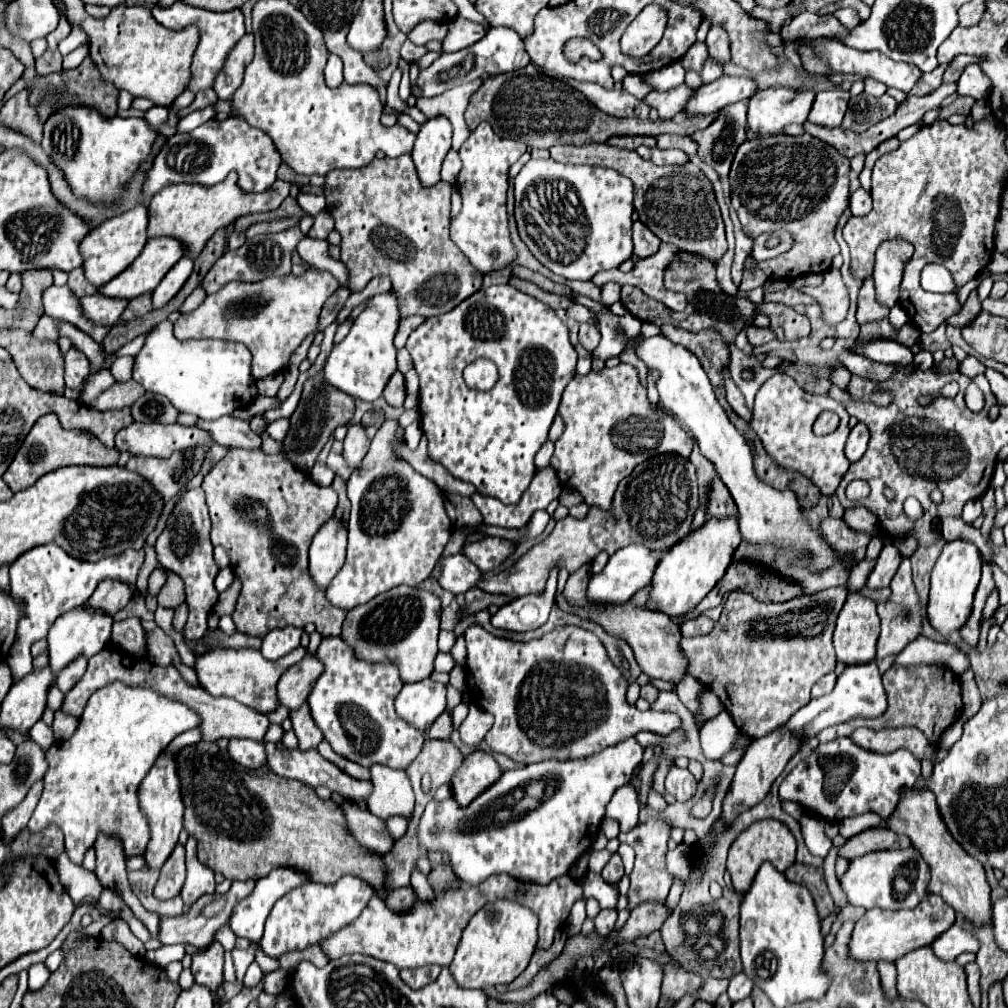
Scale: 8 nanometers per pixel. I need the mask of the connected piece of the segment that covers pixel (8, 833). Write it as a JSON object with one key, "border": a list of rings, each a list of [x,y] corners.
{"border":[[[34,782],[34,786],[30,788],[30,792],[26,794],[26,798],[12,810],[8,810],[4,816],[2,816],[2,828],[4,828],[4,844],[10,846],[10,842],[14,840],[14,836],[26,828],[38,800],[40,800],[40,794],[42,794],[42,782]]]}

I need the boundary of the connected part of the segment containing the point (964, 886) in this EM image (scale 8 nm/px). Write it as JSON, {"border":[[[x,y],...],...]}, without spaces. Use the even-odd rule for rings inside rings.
{"border":[[[906,790],[902,802],[898,804],[898,810],[894,810],[886,824],[892,832],[908,836],[912,840],[912,846],[920,850],[922,858],[928,862],[932,872],[932,878],[928,882],[930,894],[942,896],[944,902],[948,902],[956,912],[962,912],[976,926],[986,924],[992,918],[990,886],[986,882],[984,866],[978,860],[970,858],[970,854],[966,854],[962,846],[958,846],[958,842],[950,838],[946,824],[942,822],[942,818],[938,818],[938,806],[934,802],[934,796],[928,790]]]}

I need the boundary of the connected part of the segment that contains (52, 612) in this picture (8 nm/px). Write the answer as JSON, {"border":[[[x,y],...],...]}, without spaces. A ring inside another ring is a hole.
{"border":[[[44,544],[34,550],[28,550],[14,566],[10,566],[10,584],[12,598],[24,602],[22,618],[18,620],[16,642],[8,656],[8,666],[12,670],[12,678],[20,680],[32,670],[30,644],[46,638],[50,626],[64,612],[82,606],[94,592],[100,580],[122,580],[128,584],[136,584],[138,570],[144,562],[144,550],[126,550],[126,554],[118,554],[118,558],[104,558],[102,562],[78,562],[70,558],[60,546]]]}

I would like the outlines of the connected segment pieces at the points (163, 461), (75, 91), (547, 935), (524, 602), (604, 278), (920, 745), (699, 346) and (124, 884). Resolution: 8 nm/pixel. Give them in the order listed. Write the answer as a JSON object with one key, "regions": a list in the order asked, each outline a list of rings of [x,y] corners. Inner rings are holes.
{"regions":[[[[194,446],[190,450],[174,452],[170,458],[132,456],[126,468],[142,474],[156,486],[164,500],[170,500],[200,472],[208,448],[210,446]]],[[[90,56],[84,58],[82,66],[78,66],[78,70],[68,70],[68,72],[56,72],[44,78],[36,78],[34,74],[34,64],[30,64],[30,72],[24,72],[24,78],[28,80],[28,88],[30,88],[30,104],[36,106],[38,116],[42,120],[46,120],[50,114],[54,114],[54,110],[60,110],[62,106],[70,106],[70,104],[80,104],[80,106],[92,106],[96,110],[100,110],[100,114],[104,114],[106,118],[116,116],[118,110],[118,88],[110,82],[106,82],[96,64],[92,62]]],[[[560,876],[548,886],[520,884],[522,892],[518,902],[528,906],[540,918],[538,926],[538,948],[550,948],[556,928],[560,928],[570,916],[572,904],[582,898],[582,886],[570,876]]],[[[552,568],[550,578],[546,582],[546,594],[540,596],[522,596],[514,602],[502,606],[492,616],[492,626],[510,632],[528,632],[546,624],[550,608],[554,606],[558,568]]],[[[662,242],[660,250],[644,260],[638,260],[636,266],[632,268],[632,272],[624,274],[620,270],[604,270],[598,272],[592,282],[596,286],[604,286],[608,282],[616,282],[616,284],[630,284],[640,288],[646,296],[666,304],[670,310],[682,312],[686,308],[686,296],[680,292],[672,292],[664,286],[664,272],[668,270],[668,266],[676,260],[676,256],[680,254],[680,248],[668,242]]],[[[858,728],[850,740],[864,750],[888,754],[898,748],[910,750],[918,760],[928,758],[932,760],[936,750],[928,744],[926,736],[918,728],[884,728],[884,730],[870,730],[870,728]]],[[[672,324],[662,326],[662,334],[666,338],[670,338],[670,342],[684,346],[686,350],[690,350],[702,364],[702,368],[706,370],[710,384],[714,386],[716,398],[722,404],[722,408],[726,408],[726,390],[724,390],[724,376],[722,376],[722,368],[726,368],[730,364],[730,350],[724,338],[720,338],[720,334],[716,330],[702,330],[702,332],[686,332],[682,328],[676,328]]],[[[100,836],[96,846],[96,878],[100,880],[102,888],[108,888],[120,896],[120,900],[134,912],[134,916],[152,932],[152,936],[158,936],[158,914],[148,912],[140,900],[134,896],[128,880],[126,880],[126,862],[122,854],[122,844],[114,838]]]]}

